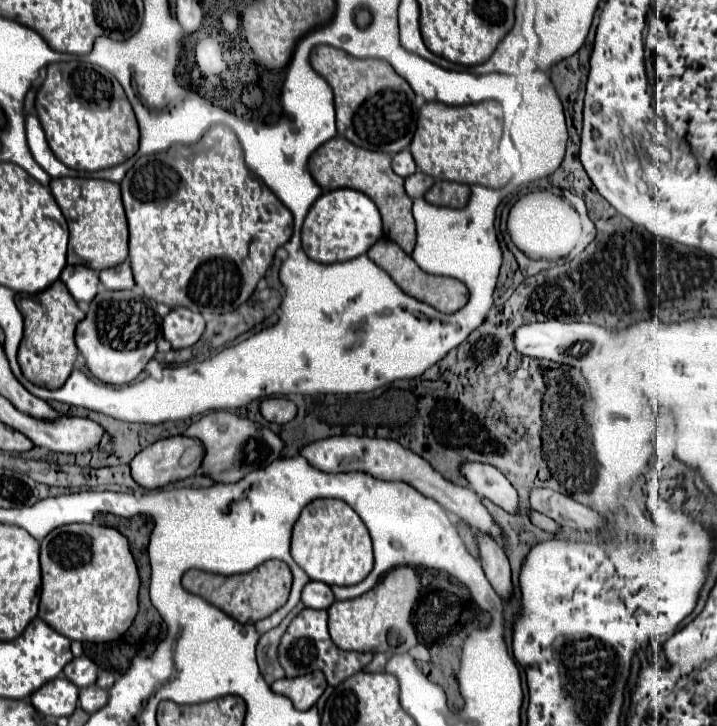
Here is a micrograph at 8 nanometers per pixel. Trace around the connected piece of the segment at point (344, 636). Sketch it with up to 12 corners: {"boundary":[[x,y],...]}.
{"boundary":[[392,568],[372,590],[328,608],[342,650],[400,654],[420,582]]}

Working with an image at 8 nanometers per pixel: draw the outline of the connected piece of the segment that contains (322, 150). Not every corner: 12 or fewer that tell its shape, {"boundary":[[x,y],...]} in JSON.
{"boundary":[[334,136],[308,160],[326,190],[364,192],[384,236],[416,244],[412,200],[390,156]]}

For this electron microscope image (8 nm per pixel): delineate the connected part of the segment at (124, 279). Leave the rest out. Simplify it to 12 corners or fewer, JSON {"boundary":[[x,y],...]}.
{"boundary":[[128,260],[102,270],[106,290],[134,286]]}

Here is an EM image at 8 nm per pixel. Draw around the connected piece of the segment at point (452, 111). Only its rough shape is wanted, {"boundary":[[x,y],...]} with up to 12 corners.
{"boundary":[[424,102],[418,170],[502,188],[502,106]]}

